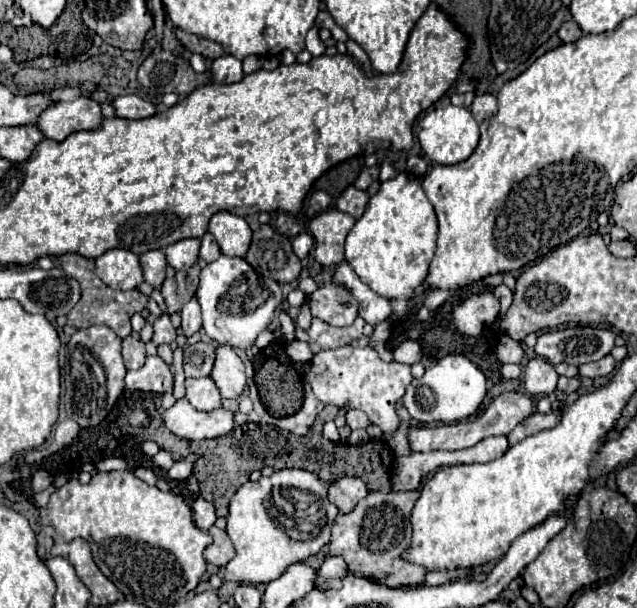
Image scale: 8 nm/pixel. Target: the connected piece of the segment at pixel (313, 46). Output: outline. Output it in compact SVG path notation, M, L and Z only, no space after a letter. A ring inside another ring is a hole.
M314 25L314 27L308 31L308 35L306 35L306 49L308 49L312 55L322 55L322 53L324 53L324 43L322 43L318 31L320 31L320 27Z

